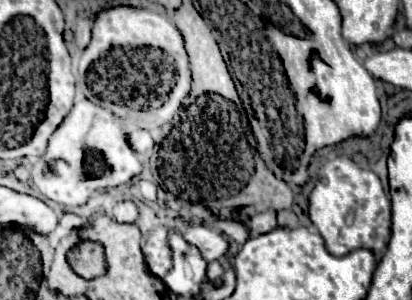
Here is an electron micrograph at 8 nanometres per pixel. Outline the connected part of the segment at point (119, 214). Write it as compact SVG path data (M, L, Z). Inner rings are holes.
M131 201L116 205L112 214L118 223L134 223L138 219L138 209L136 209L136 205Z

